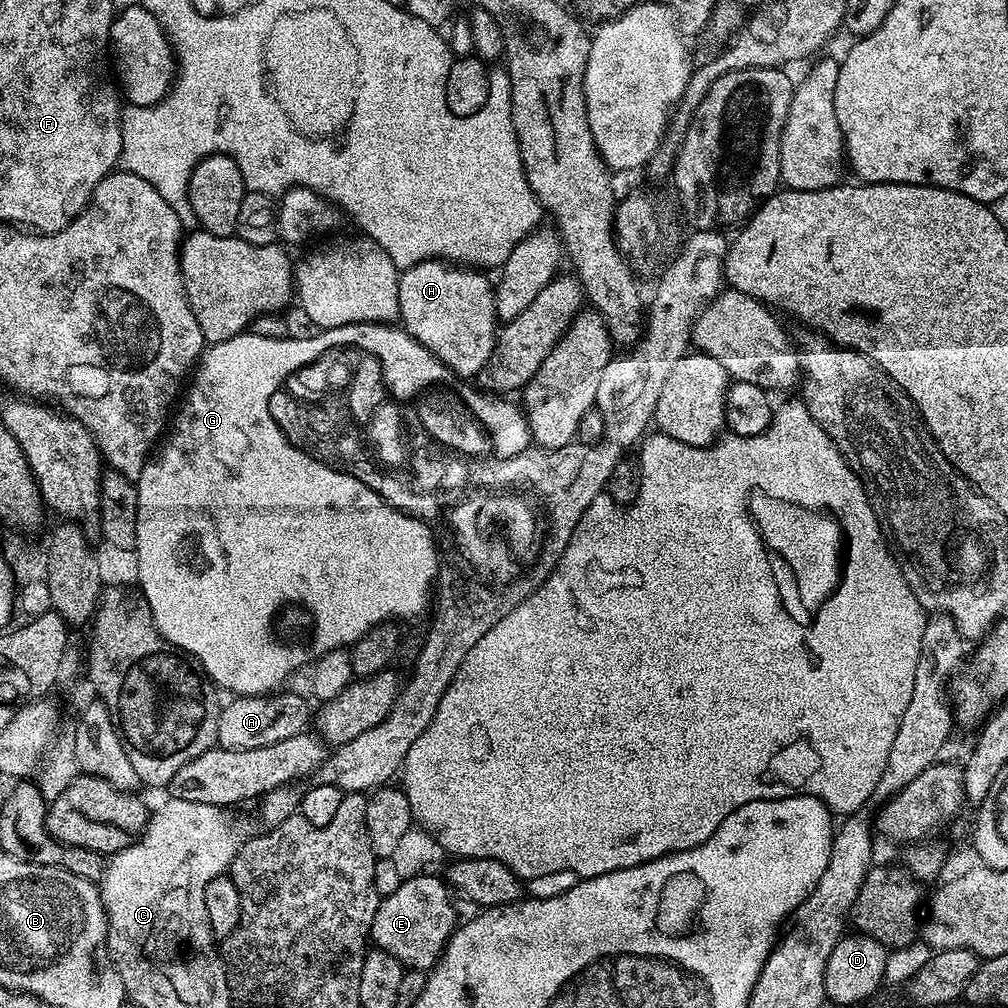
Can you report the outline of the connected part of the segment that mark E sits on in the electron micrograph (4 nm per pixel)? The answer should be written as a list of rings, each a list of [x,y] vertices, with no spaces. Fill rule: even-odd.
[[[423,874],[404,880],[402,886],[398,886],[398,890],[394,890],[394,894],[383,897],[372,923],[371,939],[374,941],[375,947],[385,948],[390,954],[394,954],[394,958],[398,958],[401,964],[411,966],[413,969],[431,969],[440,959],[444,947],[448,945],[448,939],[453,936],[458,927],[456,908],[452,905],[453,893],[450,891],[449,885],[441,877],[440,881],[438,877],[430,875]]]

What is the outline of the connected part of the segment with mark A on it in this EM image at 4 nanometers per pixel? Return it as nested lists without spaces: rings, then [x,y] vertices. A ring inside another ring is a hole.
[[[269,694],[266,696],[236,696],[229,704],[225,703],[220,710],[220,722],[216,735],[219,747],[233,748],[234,750],[250,750],[262,746],[274,746],[274,742],[282,742],[291,736],[305,731],[310,724],[308,704],[300,696],[280,696],[284,694]]]

